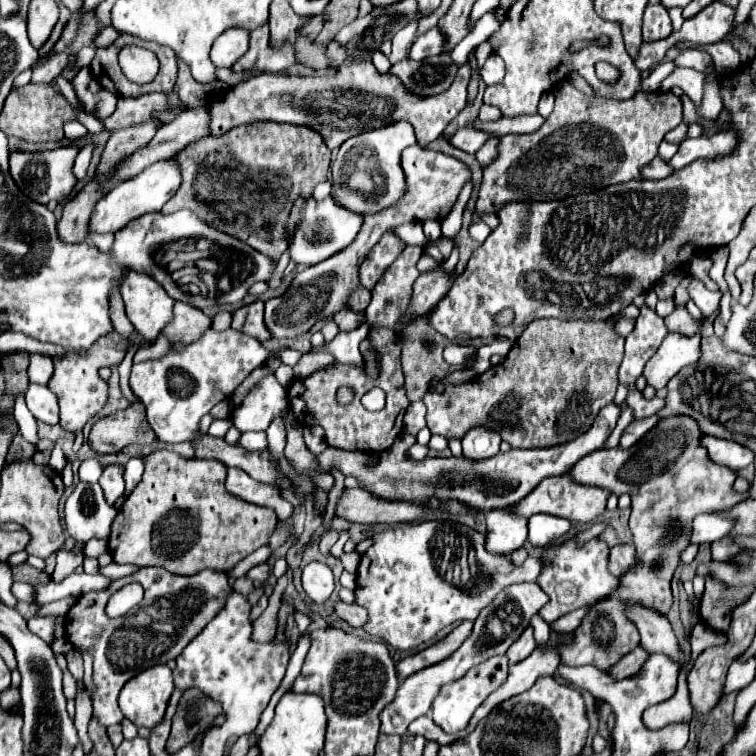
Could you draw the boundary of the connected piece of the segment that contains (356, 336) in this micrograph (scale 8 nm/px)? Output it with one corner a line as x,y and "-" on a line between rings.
366,322
362,324
362,326
358,326
356,330
352,330
352,332
338,332
336,334
336,338
328,344
328,342
324,342
322,346
316,346
316,348
310,348
310,354
318,354
318,352
326,352
326,354
332,354
332,356
338,356
338,352
340,352
340,356
344,356
344,358
340,358
340,362
348,362
348,364
364,364
360,358
362,358
362,354
360,354
360,342
364,340
368,336
368,326
366,326

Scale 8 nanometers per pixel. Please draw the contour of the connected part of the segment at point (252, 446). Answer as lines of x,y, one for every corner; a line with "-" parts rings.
249,431
242,433
237,445
242,446
245,450
248,451
265,450
268,448
266,432

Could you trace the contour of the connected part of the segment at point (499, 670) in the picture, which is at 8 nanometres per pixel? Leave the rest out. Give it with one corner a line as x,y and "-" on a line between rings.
492,656
486,662
474,666
472,670
468,670
468,674
462,676
460,680
442,686
440,694
436,696
434,706
432,706
434,722
446,734
454,734
454,732
464,730
470,724
472,714
476,712
476,708
488,698
488,694
492,694
506,680
506,674
508,674
508,656

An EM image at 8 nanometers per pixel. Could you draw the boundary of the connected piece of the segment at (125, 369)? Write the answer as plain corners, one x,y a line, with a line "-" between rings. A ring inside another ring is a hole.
130,346
124,360
118,366
120,390
122,390
124,398
128,398
128,402
130,402
130,404
138,404
138,402
140,402
140,400
136,398
136,394
132,394
132,388
128,388
128,374
131,373
133,357
136,351
136,347

